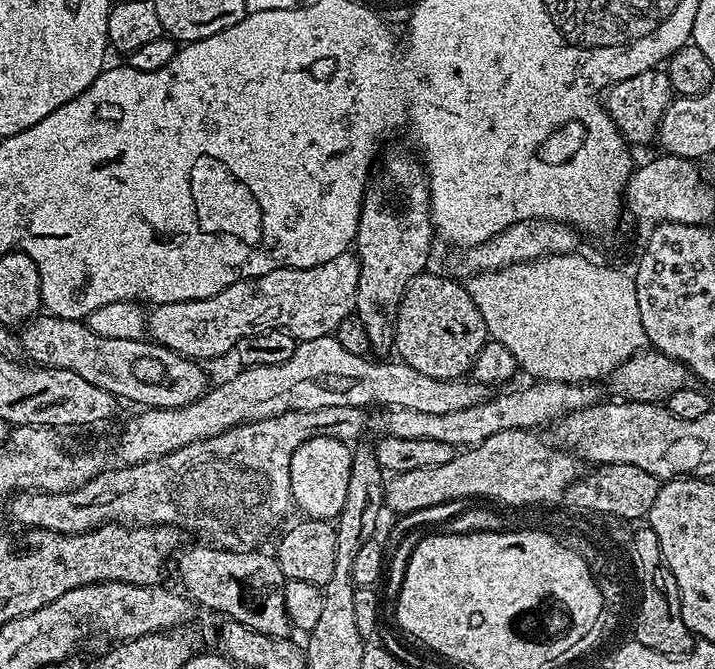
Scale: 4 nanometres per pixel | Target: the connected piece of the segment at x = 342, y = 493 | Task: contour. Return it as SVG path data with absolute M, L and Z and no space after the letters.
M329 436L310 438L294 450L294 458L290 458L290 490L293 505L301 508L305 517L313 520L335 521L346 502L346 489L350 486L350 466L352 465L352 448L345 441Z

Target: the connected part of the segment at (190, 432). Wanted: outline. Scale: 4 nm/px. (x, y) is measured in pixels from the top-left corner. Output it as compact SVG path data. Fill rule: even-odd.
M335 335L323 336L322 338L310 338L309 340L301 340L296 345L294 354L290 354L290 358L286 358L286 362L278 362L278 366L247 366L241 367L241 372L233 374L229 380L224 380L220 385L209 387L204 393L201 400L194 401L190 406L182 406L181 408L150 408L140 410L133 420L128 420L124 424L124 429L120 432L120 437L116 440L116 445L112 448L111 463L116 466L125 464L141 464L147 460L154 458L162 458L166 454L170 454L174 450L182 450L182 446L190 446L194 442L202 442L206 438L214 438L218 434L222 434L226 430L230 430L239 424L249 424L250 422L258 422L266 418L274 418L278 414L286 414L287 412L297 412L298 410L322 410L326 406L354 406L355 408L367 409L368 404L385 404L385 409L405 408L406 410L418 410L418 414L450 414L453 410L470 410L470 406L478 406L483 400L489 399L490 388L486 384L478 384L471 378L461 378L459 380L439 380L438 378L430 378L430 374L422 374L418 370L414 370L414 366L403 362L395 362L396 364L384 364L388 362L376 362L380 364L371 364L371 359L368 356L359 356L358 354L350 354L350 350L346 350L346 346L342 342L336 340Z

